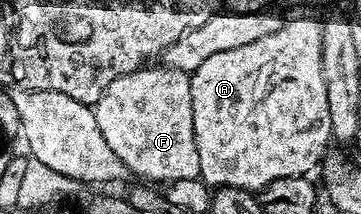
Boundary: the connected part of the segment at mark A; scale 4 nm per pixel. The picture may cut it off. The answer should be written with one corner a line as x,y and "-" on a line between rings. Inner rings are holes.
298,17
295,21
287,20
280,27
280,31
272,31
272,35
264,35
262,39
256,39
256,43
248,43
244,47
236,47
236,51
220,51
220,55
212,55
212,59
204,59
204,63
200,63
200,67
196,67
196,71
190,74
190,86
192,87
192,127
196,135
196,151
200,154
200,171
201,178
211,187
234,187
236,189
249,189
251,191
260,191
268,183
272,183
276,179
288,179
289,177
305,177
313,174
319,168
320,162
327,152
326,144
331,144
332,138
330,134
329,113
327,92
324,85
324,70
321,67
321,33
319,22
314,22
310,17

